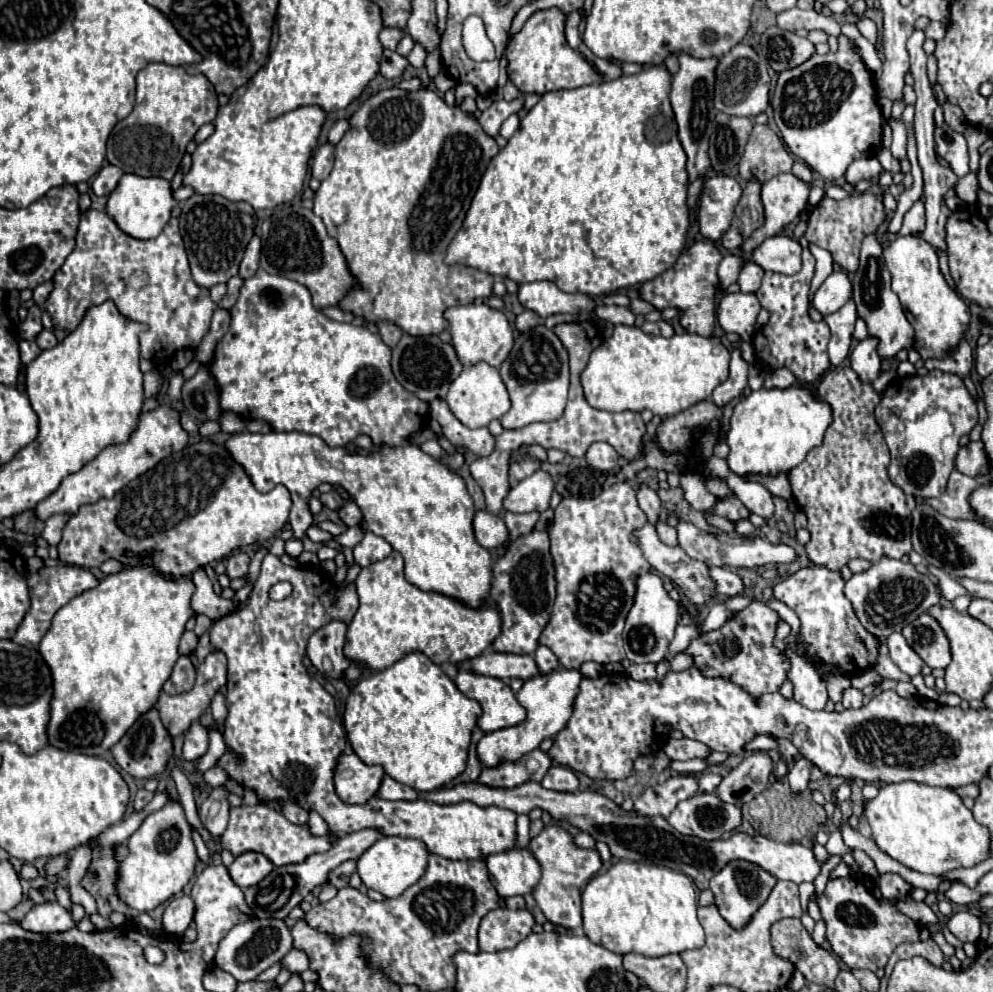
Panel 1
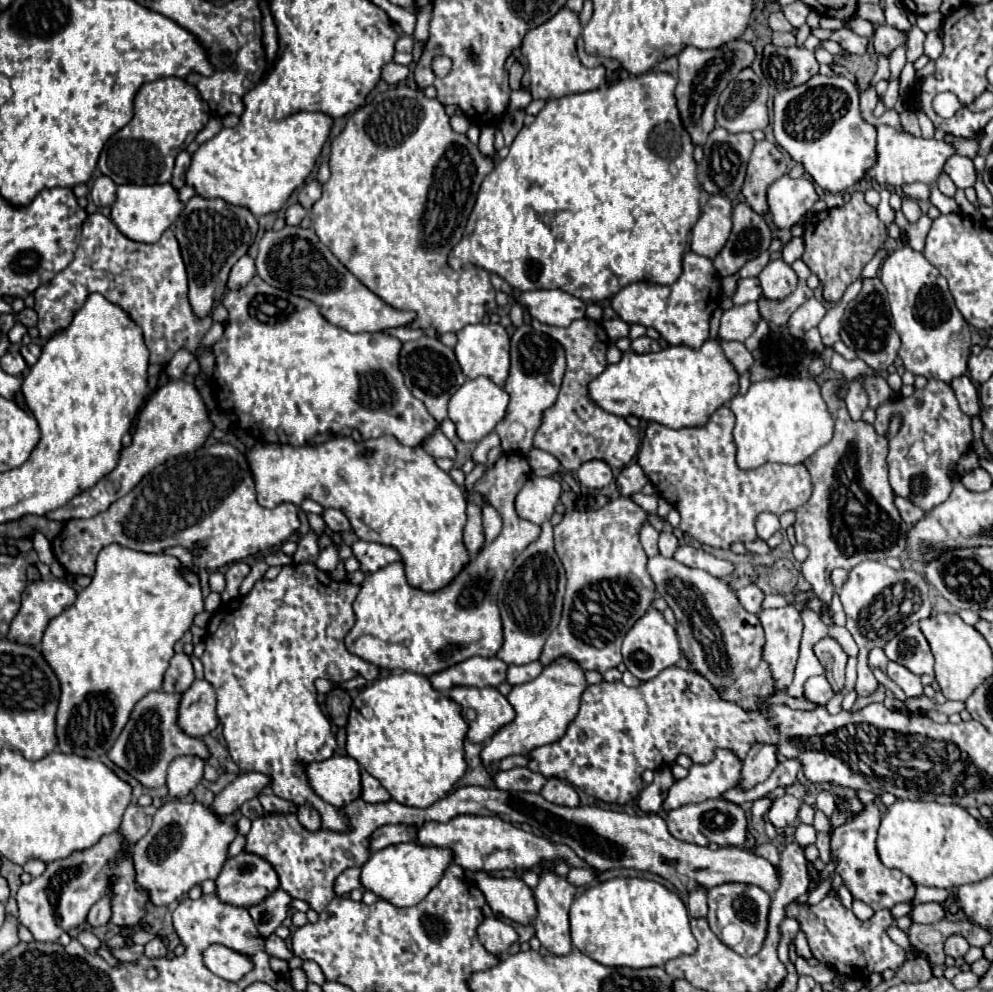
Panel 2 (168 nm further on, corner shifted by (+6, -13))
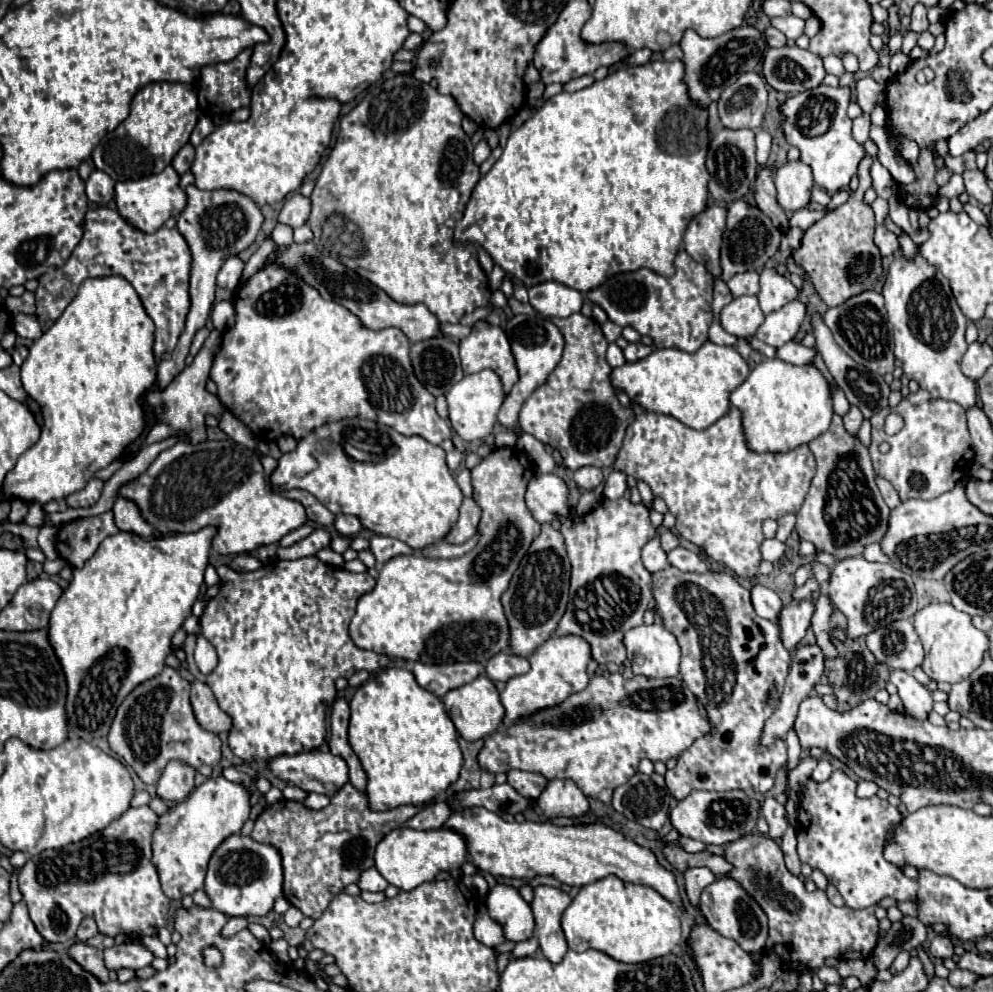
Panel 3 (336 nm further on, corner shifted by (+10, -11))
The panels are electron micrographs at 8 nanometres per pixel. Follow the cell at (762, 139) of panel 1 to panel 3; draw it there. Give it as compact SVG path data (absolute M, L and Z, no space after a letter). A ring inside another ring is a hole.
M761 167L757 171L757 179L753 185L753 197L757 207L771 217L771 221L775 221L775 227L779 231L787 231L787 213L783 213L783 209L779 209L779 203L775 201L775 185L773 185L773 173L769 167Z

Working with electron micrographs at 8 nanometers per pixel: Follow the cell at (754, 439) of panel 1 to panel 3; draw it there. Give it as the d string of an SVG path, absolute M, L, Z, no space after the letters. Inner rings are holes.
M765 359L731 393L731 405L741 411L747 447L755 453L787 453L823 435L833 417L827 379L813 365L791 365L781 359Z

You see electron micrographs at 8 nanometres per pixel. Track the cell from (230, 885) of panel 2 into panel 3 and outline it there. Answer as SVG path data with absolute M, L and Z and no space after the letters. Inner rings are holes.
M231 835L227 837L213 853L205 877L205 891L213 901L213 907L217 911L231 915L265 915L269 909L273 909L273 903L277 897L283 895L283 871L281 871L281 857L273 845L261 845L253 841L251 837Z

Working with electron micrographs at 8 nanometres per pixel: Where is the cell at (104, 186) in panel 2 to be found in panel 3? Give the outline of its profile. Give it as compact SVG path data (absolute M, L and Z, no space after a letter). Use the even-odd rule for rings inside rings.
M93 171L85 185L89 201L97 205L107 205L113 199L113 187L115 187L115 181L103 171Z

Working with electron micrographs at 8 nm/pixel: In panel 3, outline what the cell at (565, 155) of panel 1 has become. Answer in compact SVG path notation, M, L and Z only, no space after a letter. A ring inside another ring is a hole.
M649 61L641 67L619 67L609 73L605 79L595 81L591 87L585 87L575 93L561 91L553 99L547 99L543 107L535 111L531 119L527 119L519 129L509 135L509 141L503 149L499 161L491 167L487 175L479 179L475 185L471 199L465 207L463 219L455 227L455 243L479 243L491 259L513 277L513 281L525 285L527 289L543 283L543 281L557 281L581 293L589 293L603 285L617 273L637 271L637 269L651 269L663 277L671 277L675 273L673 259L679 251L687 217L691 219L695 213L701 213L707 207L707 169L705 169L705 155L707 155L707 109L697 107L687 97L687 87L683 85L683 63L681 61Z

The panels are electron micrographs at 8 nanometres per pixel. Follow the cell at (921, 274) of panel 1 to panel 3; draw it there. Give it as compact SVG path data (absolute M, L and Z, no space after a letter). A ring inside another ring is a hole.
M919 251L915 253L913 259L899 255L893 259L893 263L887 269L885 283L883 283L883 297L885 297L885 309L887 309L889 321L893 323L893 329L895 329L895 357L903 363L903 373L909 379L915 379L919 387L927 389L933 397L957 401L965 409L973 407L977 401L975 381L963 375L961 365L959 365L959 361L963 359L963 353L967 351L967 343L965 343L967 317L957 307L949 281Z

